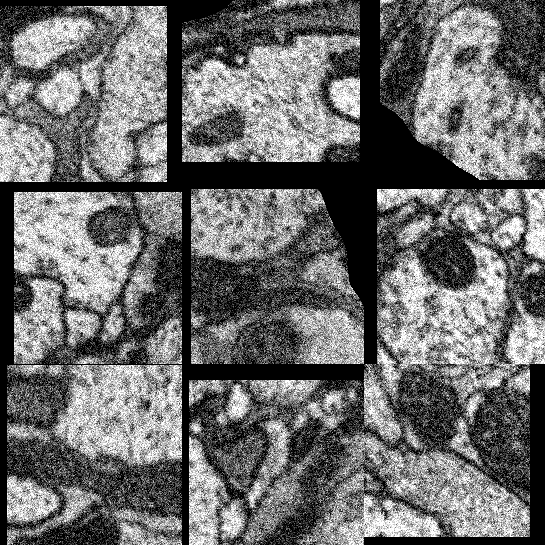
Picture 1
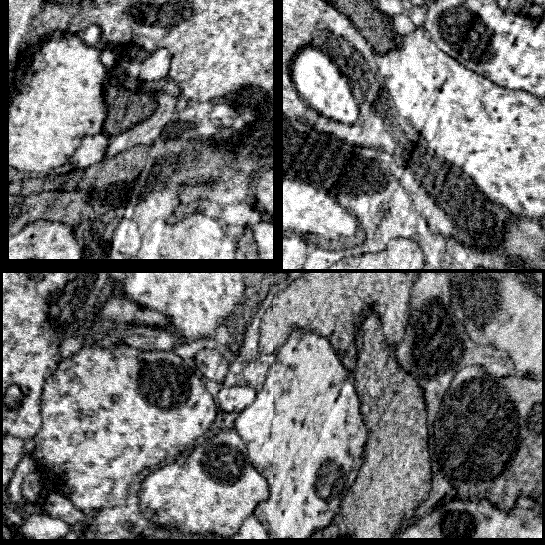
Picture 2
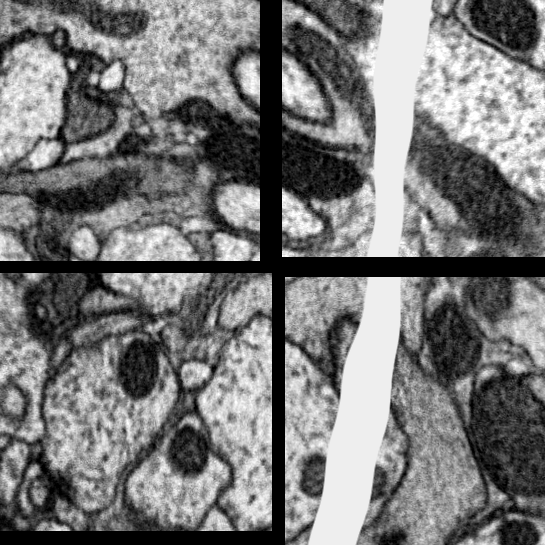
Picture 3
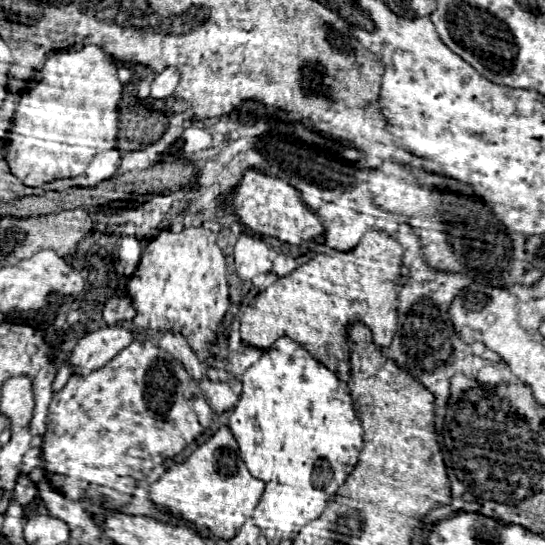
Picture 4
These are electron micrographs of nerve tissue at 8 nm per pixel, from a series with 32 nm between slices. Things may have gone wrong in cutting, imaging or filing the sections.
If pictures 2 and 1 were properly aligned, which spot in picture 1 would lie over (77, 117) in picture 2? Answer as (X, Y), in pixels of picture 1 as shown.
(204, 499)

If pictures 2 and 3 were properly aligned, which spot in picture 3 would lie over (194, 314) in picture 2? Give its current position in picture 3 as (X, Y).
(163, 293)

